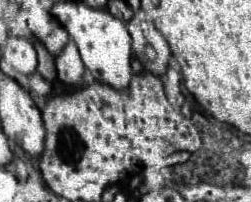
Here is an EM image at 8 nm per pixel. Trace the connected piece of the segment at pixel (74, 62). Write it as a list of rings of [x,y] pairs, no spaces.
[[[69,42],[63,52],[55,58],[55,68],[57,68],[57,78],[59,82],[63,84],[69,84],[69,86],[75,86],[83,80],[83,72],[85,72],[85,66],[79,58],[79,50],[75,46],[75,42]]]

